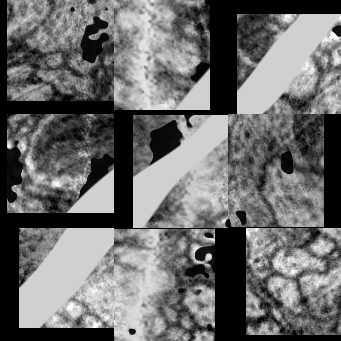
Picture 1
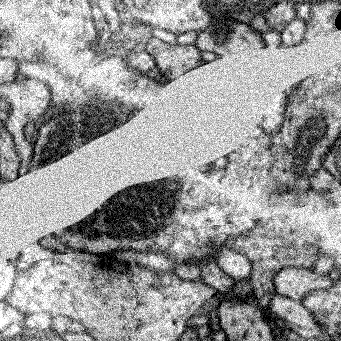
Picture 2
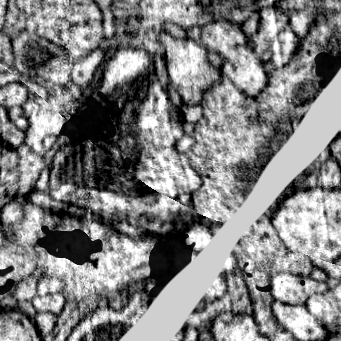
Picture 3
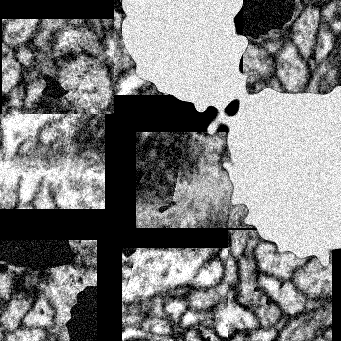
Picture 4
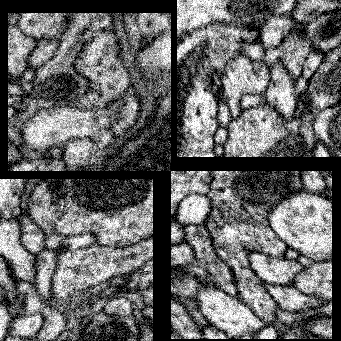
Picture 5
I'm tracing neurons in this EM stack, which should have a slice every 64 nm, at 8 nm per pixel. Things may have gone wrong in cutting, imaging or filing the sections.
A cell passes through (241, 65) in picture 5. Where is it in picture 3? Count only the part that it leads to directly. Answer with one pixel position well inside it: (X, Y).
(188, 65)

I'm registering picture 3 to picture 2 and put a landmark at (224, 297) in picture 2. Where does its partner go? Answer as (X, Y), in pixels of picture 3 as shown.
(213, 303)

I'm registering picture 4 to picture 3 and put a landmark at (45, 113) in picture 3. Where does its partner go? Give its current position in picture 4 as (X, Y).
(19, 118)

